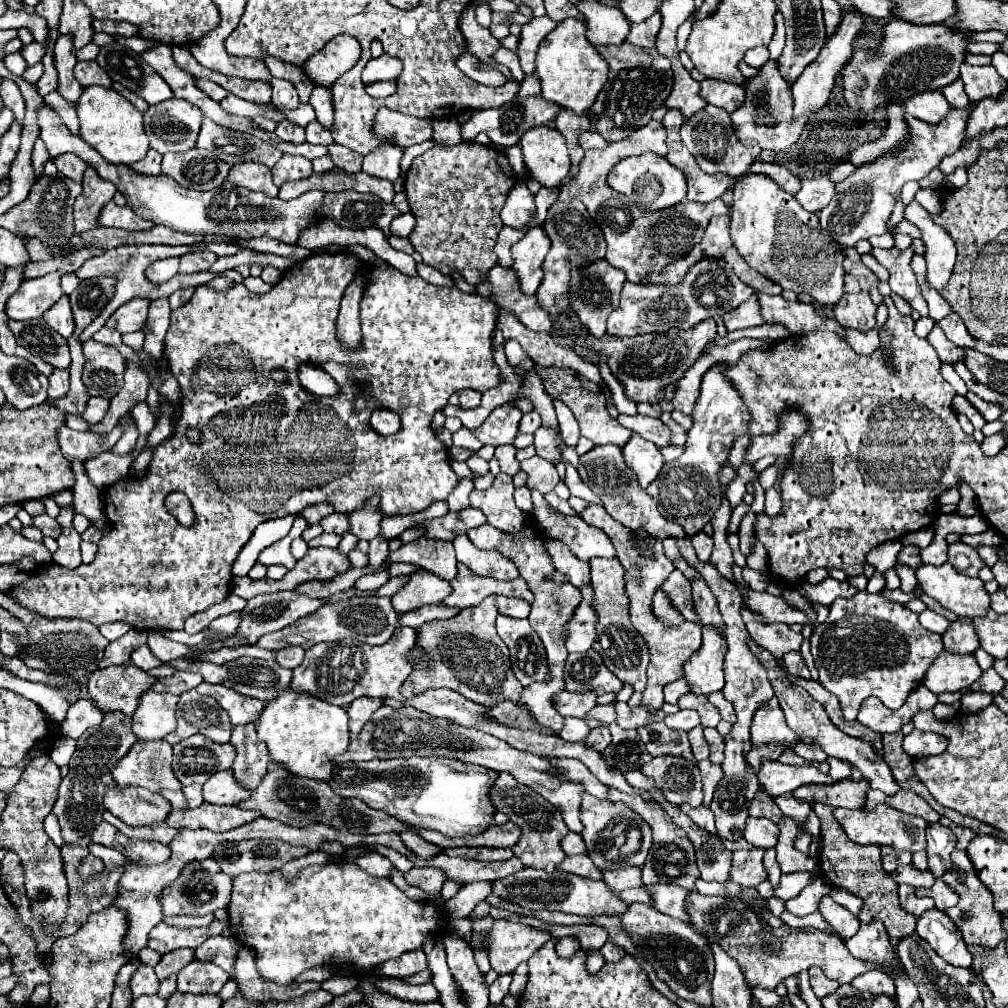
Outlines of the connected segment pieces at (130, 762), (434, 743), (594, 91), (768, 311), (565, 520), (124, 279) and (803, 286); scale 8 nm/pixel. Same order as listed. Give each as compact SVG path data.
M165 740L157 742L135 742L135 746L129 750L125 758L117 762L113 768L113 778L119 786L143 786L151 792L159 792L163 788L169 790L181 790L181 782L177 782L173 770L171 770L171 744Z
M381 706L375 716L365 724L361 734L351 740L349 750L337 758L337 762L351 762L351 760L371 760L371 758L399 758L399 756L445 756L453 760L461 760L467 764L479 764L483 768L495 770L495 772L509 772L517 782L529 786L543 798L547 798L553 806L559 808L563 814L565 824L571 832L581 832L583 824L579 820L579 806L581 806L581 794L585 792L581 782L571 782L563 774L559 774L551 762L529 754L515 750L507 742L473 730L459 724L453 724L443 718L433 718L429 714L423 714L415 710L413 706L401 706L401 708L389 708Z
M569 18L557 24L557 28L541 42L535 74L541 80L541 96L547 102L553 102L577 116L581 116L595 102L603 84L607 82L607 62L599 56L599 52L585 38L585 24Z
M755 292L759 302L761 302L761 314L767 324L781 324L785 326L791 334L803 334L803 332L835 332L839 338L845 340L843 328L835 322L835 318L819 318L815 308L811 304L803 302L787 302L781 296L769 296Z
M533 492L533 514L543 534L567 544L577 558L615 558L613 544L599 528L589 526L581 516L563 516L555 512L539 492Z
M119 246L119 248L113 248L113 250L105 250L101 256L95 256L91 260L87 260L77 272L75 276L85 280L85 278L93 278L93 276L101 276L101 274L107 274L107 276L115 276L117 278L117 290L115 290L114 296L105 306L105 310L101 312L101 316L98 316L87 330L81 332L81 342L89 340L103 324L106 324L109 316L119 308L123 306L125 302L133 300L133 298L147 298L147 300L157 300L157 298L163 298L163 284L151 284L147 278L145 278L145 268L151 266L153 262L157 260L163 260L163 258L171 258L171 256L181 256L185 252L189 252L191 246Z
M749 174L735 180L731 206L731 238L737 252L753 270L763 274L765 278L773 278L773 282L777 282L783 290L809 294L819 304L837 304L841 300L845 278L841 246L821 230L819 218L813 212L807 212L791 194L781 190L771 178L761 174Z

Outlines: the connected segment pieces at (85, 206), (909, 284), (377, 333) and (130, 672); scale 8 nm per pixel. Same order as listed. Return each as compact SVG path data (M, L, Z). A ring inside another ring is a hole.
M89 166L85 176L83 176L83 192L77 198L73 210L75 210L75 232L83 234L87 230L97 228L97 220L99 214L103 210L103 206L113 198L113 194L117 192L117 188L99 178L99 174Z
M893 248L891 266L889 266L889 270L891 270L889 284L891 284L893 292L903 296L921 316L927 316L927 302L921 296L917 278L913 276L911 258L913 258L911 250L897 250L897 248Z
M339 252L339 254L313 254L301 262L297 262L293 268L289 268L285 272L285 276L281 278L281 282L277 282L271 292L267 294L253 294L249 292L243 284L231 284L231 288L227 288L225 292L217 292L215 288L211 288L209 284L205 286L199 286L195 288L193 292L193 298L171 312L171 328L165 336L165 356L169 360L169 368L173 372L173 376L179 380L179 386L181 386L181 394L183 394L183 400L181 400L181 418L177 422L177 428L173 432L171 438L167 438L165 442L161 442L159 446L155 446L153 450L153 460L147 468L147 474L139 480L139 478L127 478L127 480L121 480L121 482L115 482L111 484L109 488L103 490L103 498L105 498L105 516L111 524L111 530L107 534L103 534L103 538L99 540L99 550L97 550L97 556L91 564L81 564L73 570L65 568L65 566L57 566L55 562L51 562L51 566L43 568L39 574L27 578L21 586L17 586L13 590L15 598L19 600L19 604L23 608L29 608L33 612L39 612L41 616L45 618L83 618L95 626L101 626L101 624L107 624L107 622L125 622L133 628L149 628L149 630L159 630L159 628L165 628L165 630L183 630L183 624L185 620L191 616L191 614L197 614L197 612L203 612L207 610L209 606L225 600L231 592L231 564L237 560L241 548L247 544L247 540L251 538L253 530L261 524L261 522L267 522L267 520L273 520L273 518L283 518L283 516L295 516L295 514L301 514L305 506L309 504L321 504L321 502L327 502L335 508L335 512L343 512L343 514L351 514L353 510L357 508L363 508L367 498L371 498L373 494L379 494L381 496L381 512L387 514L387 516L397 516L397 514L415 514L415 512L421 512L425 510L431 502L435 500L447 500L447 496L451 494L451 490L457 486L459 478L457 474L451 470L449 466L449 454L447 454L447 448L437 440L435 432L431 430L431 418L437 410L441 410L449 396L455 392L455 390L461 390L461 388L475 388L479 392L485 392L493 386L497 386L501 382L501 376L499 376L499 368L493 360L493 342L491 342L491 334L497 326L497 306L485 298L481 298L479 294L465 294L457 288L437 288L433 284L429 284L427 280L415 276L405 276L405 274L399 274L399 270L393 270L393 266L389 266L385 260L377 258L373 260L371 264L365 264L361 262L359 258L355 258L353 254L349 252ZM357 274L365 276L365 290L363 290L363 298L361 298L361 328L363 328L363 340L361 340L361 346L357 350L345 350L337 338L335 338L335 320L337 320L337 314L339 314L339 302L343 298L343 292L345 288L355 280ZM249 362L253 366L253 372L255 372L255 380L249 382ZM303 362L313 362L313 366L321 366L325 372L329 372L331 376L347 376L347 378L337 378L341 386L347 386L347 390L343 390L343 394L347 396L347 402L331 402L329 398L323 398L323 400L315 400L315 396L311 396L307 390L303 390L303 386L299 384L299 378L297 378L297 368L303 364ZM273 368L285 368L287 370L287 376L289 376L289 382L287 386L283 388L269 388L269 372ZM369 402L375 402L375 410L377 408L387 408L387 410L393 410L395 414L401 416L401 430L393 436L381 436L377 432L373 432L371 424L369 424L369 416L365 414L371 414L367 410L367 404ZM329 418L337 418L337 426L333 430L329 430ZM189 428L195 428L203 434L203 442L199 444L193 444L189 442L189 438L185 436L185 432ZM285 442L297 442L297 446L323 446L325 450L325 456L331 456L331 472L327 474L327 480L311 480L311 474L309 474L309 486L305 486L305 490L293 490L293 494L289 494L289 486L281 486L281 472L283 470L277 470L277 466L281 466L281 462L289 462L289 458L285 458L289 454L289 450L285 450ZM171 490L181 490L191 506L193 506L193 512L195 512L195 522L193 526L181 526L175 516L171 516L163 504L165 496L171 492Z
M123 664L123 666L109 666L103 670L95 670L89 676L87 688L91 700L103 712L121 710L123 714L131 716L139 706L139 698L155 682L157 680L149 676L145 670L133 664Z

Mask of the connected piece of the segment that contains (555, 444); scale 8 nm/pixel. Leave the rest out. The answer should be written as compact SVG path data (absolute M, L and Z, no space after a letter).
M545 426L537 428L537 432L535 432L535 450L537 450L537 456L541 456L541 458L545 458L549 462L559 462L561 460L559 432L549 430Z

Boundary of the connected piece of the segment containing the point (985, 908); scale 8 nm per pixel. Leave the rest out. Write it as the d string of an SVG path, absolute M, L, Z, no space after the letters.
M955 850L953 852L953 864L955 870L949 870L943 876L943 882L949 884L957 894L959 894L959 902L957 908L961 910L961 916L957 918L957 928L961 930L961 936L965 940L967 946L981 946L985 950L993 950L1001 940L1007 938L1003 926L1001 926L1001 916L995 912L993 908L993 896L989 894L989 890L979 882L975 868L971 864L971 860L967 858L967 852L963 850Z

